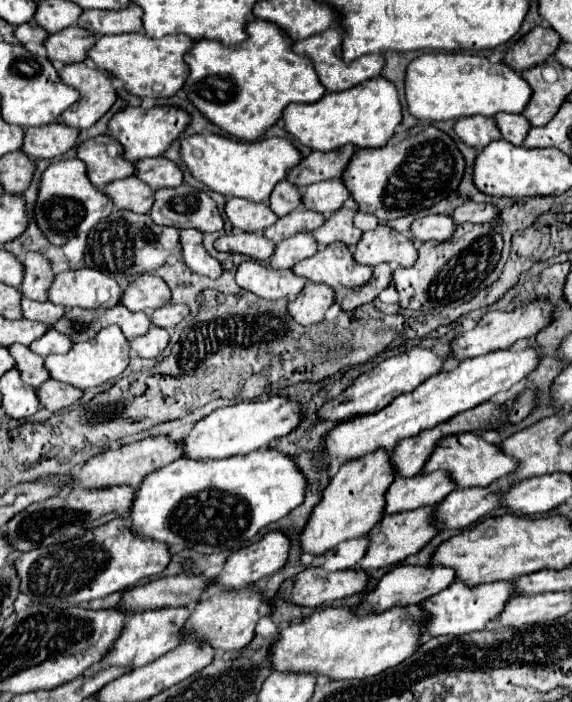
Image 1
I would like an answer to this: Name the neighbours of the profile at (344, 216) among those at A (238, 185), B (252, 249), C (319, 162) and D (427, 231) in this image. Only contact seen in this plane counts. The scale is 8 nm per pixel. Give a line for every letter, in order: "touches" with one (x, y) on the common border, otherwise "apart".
A: apart
B: apart
C: apart
D: apart

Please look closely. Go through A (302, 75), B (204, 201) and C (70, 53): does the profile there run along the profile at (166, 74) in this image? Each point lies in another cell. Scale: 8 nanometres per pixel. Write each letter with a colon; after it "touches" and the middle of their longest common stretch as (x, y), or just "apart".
A: touches (186, 65)
B: apart
C: touches (90, 47)

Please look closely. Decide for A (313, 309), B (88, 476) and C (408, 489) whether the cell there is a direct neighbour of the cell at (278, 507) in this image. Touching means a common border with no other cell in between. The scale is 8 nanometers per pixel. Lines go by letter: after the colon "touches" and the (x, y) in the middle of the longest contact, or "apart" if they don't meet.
A: apart
B: touches (158, 469)
C: apart

